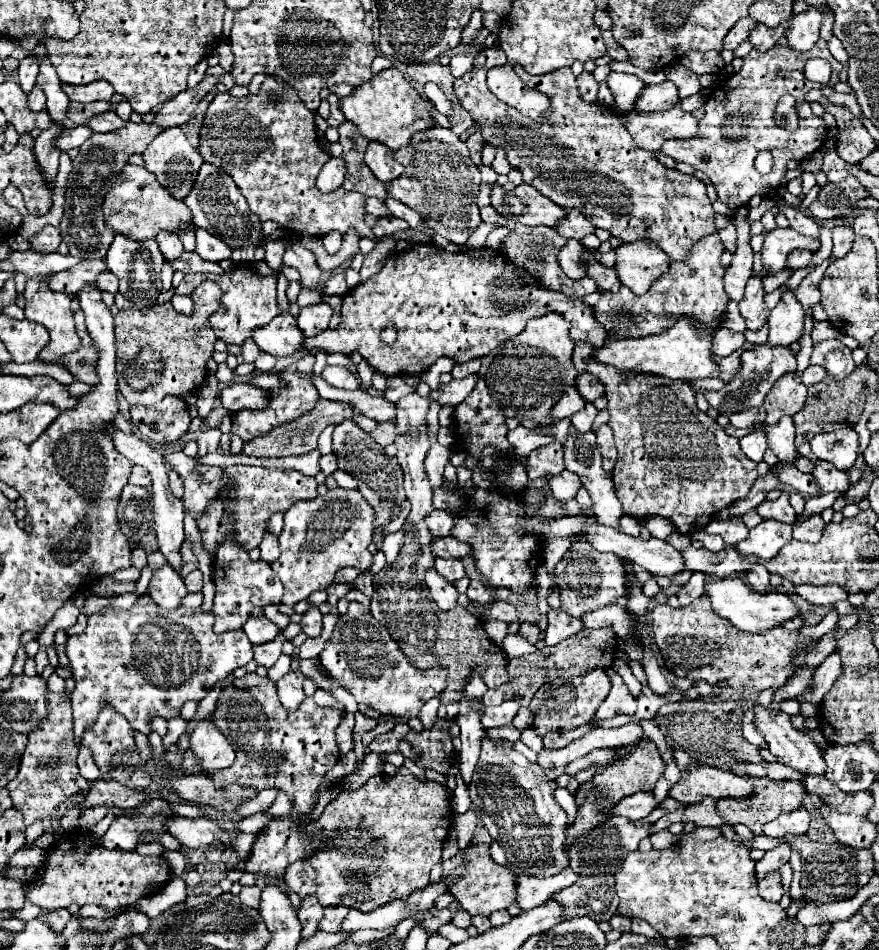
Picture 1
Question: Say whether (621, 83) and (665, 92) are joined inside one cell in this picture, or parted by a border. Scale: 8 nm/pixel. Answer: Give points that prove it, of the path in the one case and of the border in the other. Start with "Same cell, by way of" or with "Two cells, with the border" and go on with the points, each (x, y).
Two cells, with the border (635, 109), (635, 104), (637, 103), (639, 96), (641, 96), (641, 94), (643, 93), (645, 86), (648, 86)

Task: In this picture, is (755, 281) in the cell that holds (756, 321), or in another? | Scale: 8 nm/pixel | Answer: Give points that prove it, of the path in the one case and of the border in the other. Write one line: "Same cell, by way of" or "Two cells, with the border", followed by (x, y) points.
Same cell, by way of (750, 298)

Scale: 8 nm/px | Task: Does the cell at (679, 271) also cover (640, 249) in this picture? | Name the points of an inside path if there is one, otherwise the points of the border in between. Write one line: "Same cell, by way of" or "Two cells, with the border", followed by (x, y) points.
Two cells, with the border (622, 285), (630, 288), (631, 292), (634, 292), (637, 296), (642, 296), (649, 291), (651, 284), (656, 279), (659, 279), (667, 272), (670, 261)

